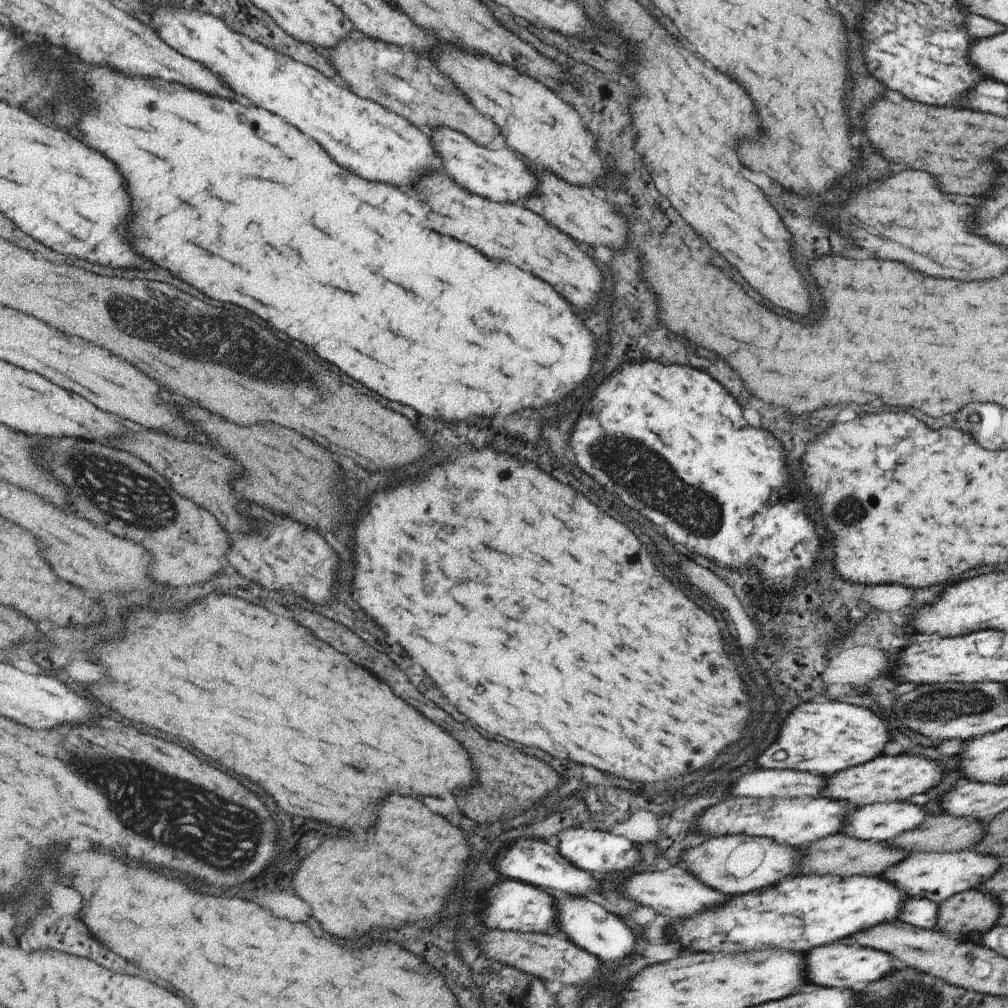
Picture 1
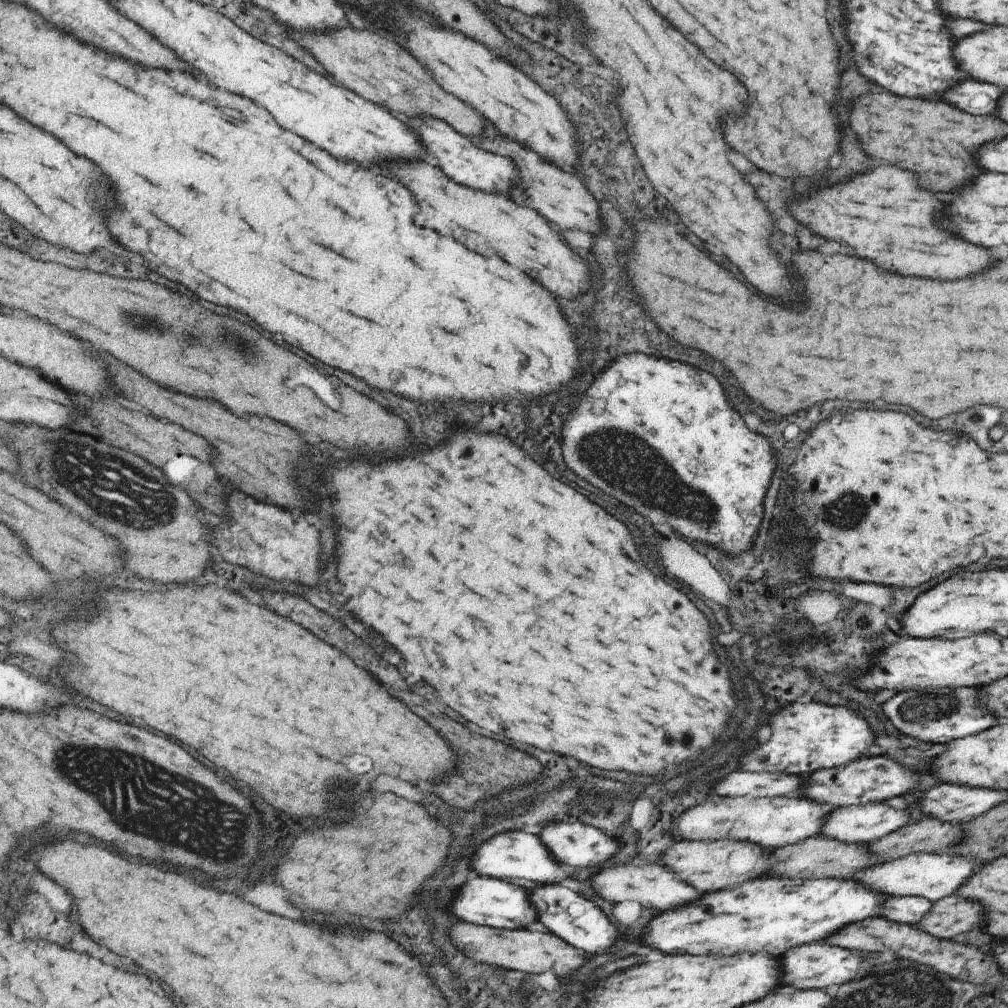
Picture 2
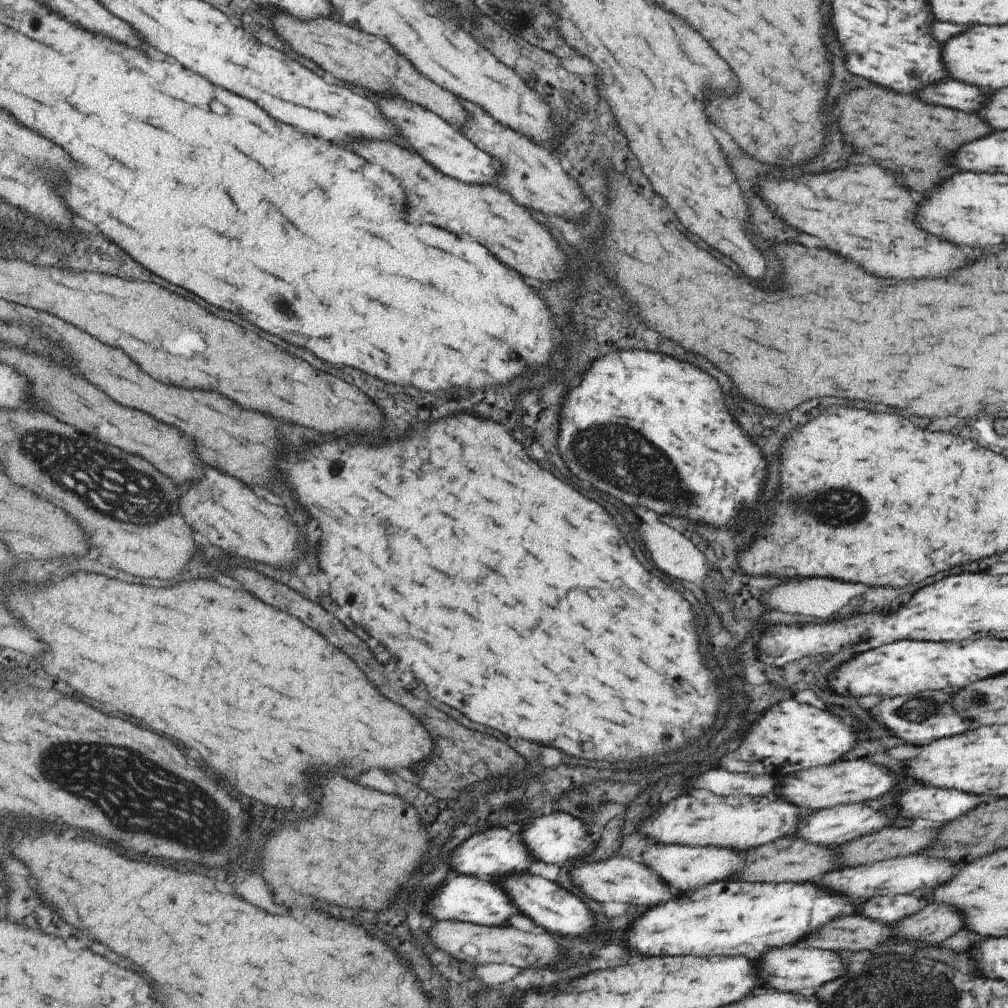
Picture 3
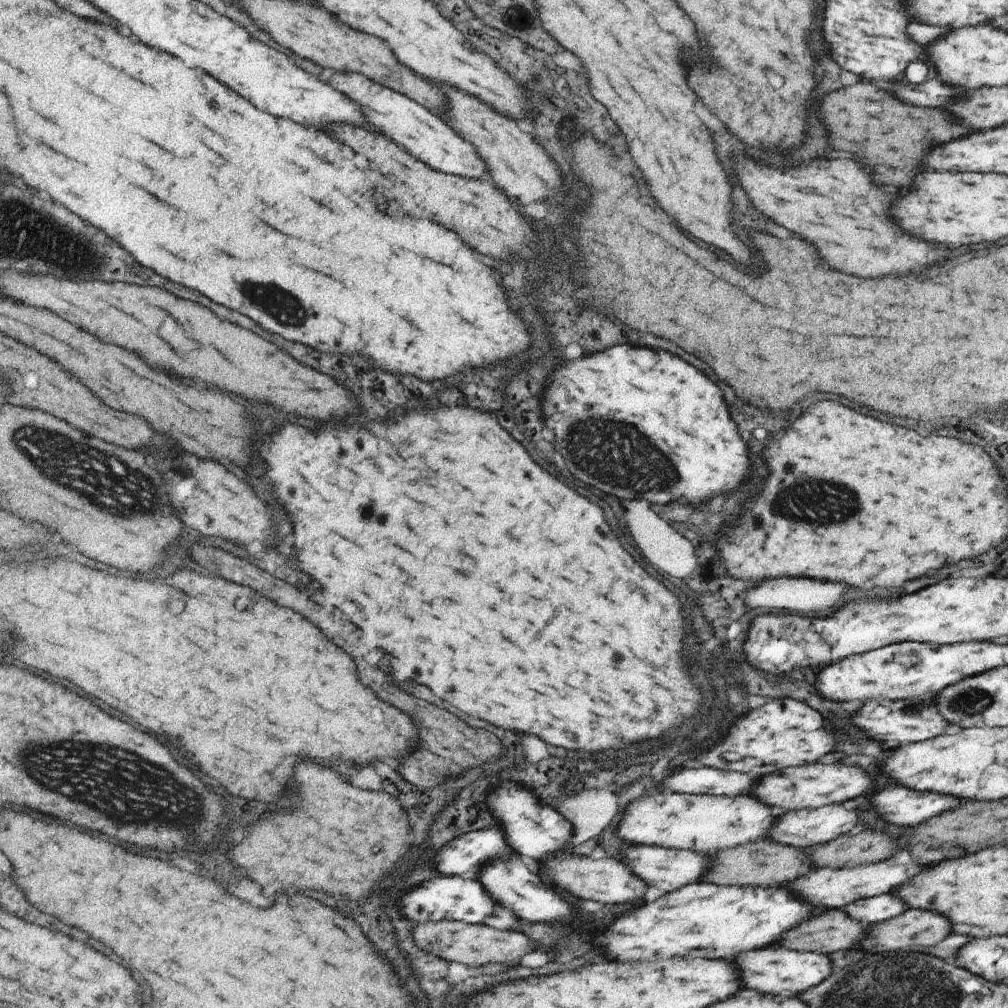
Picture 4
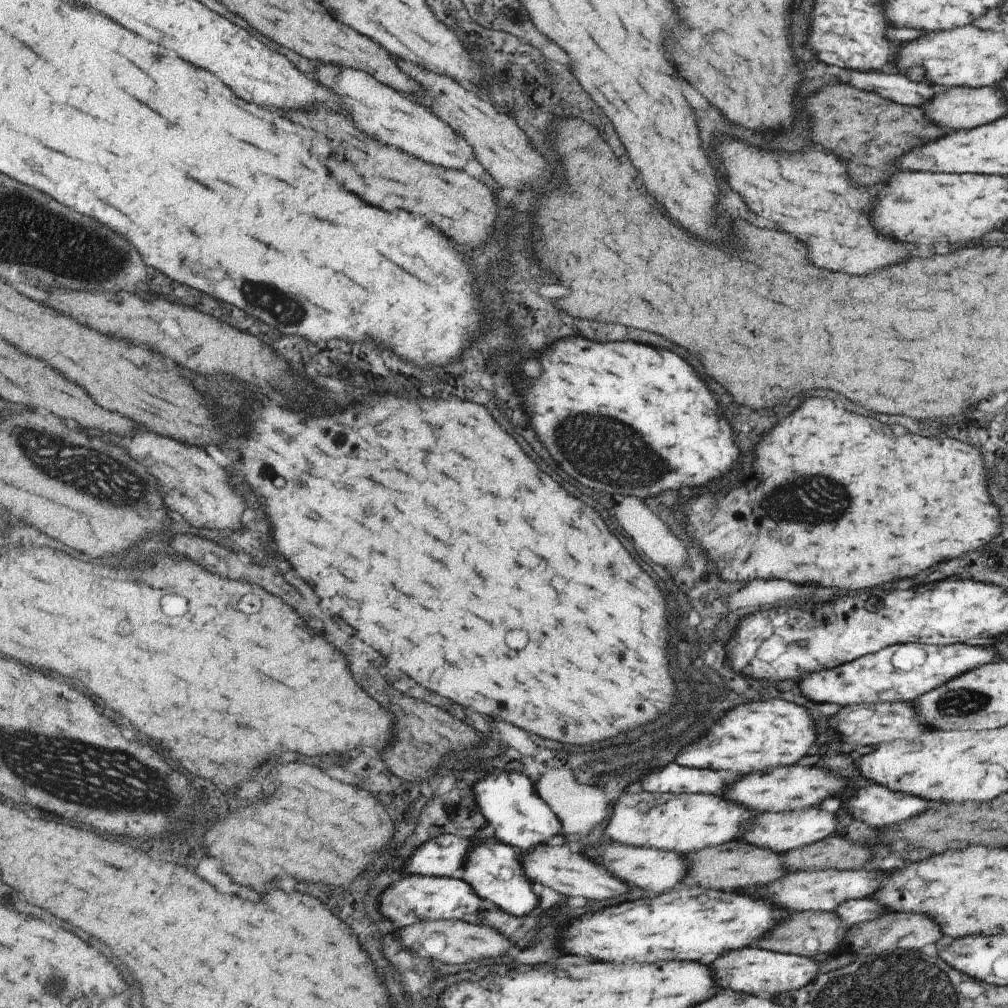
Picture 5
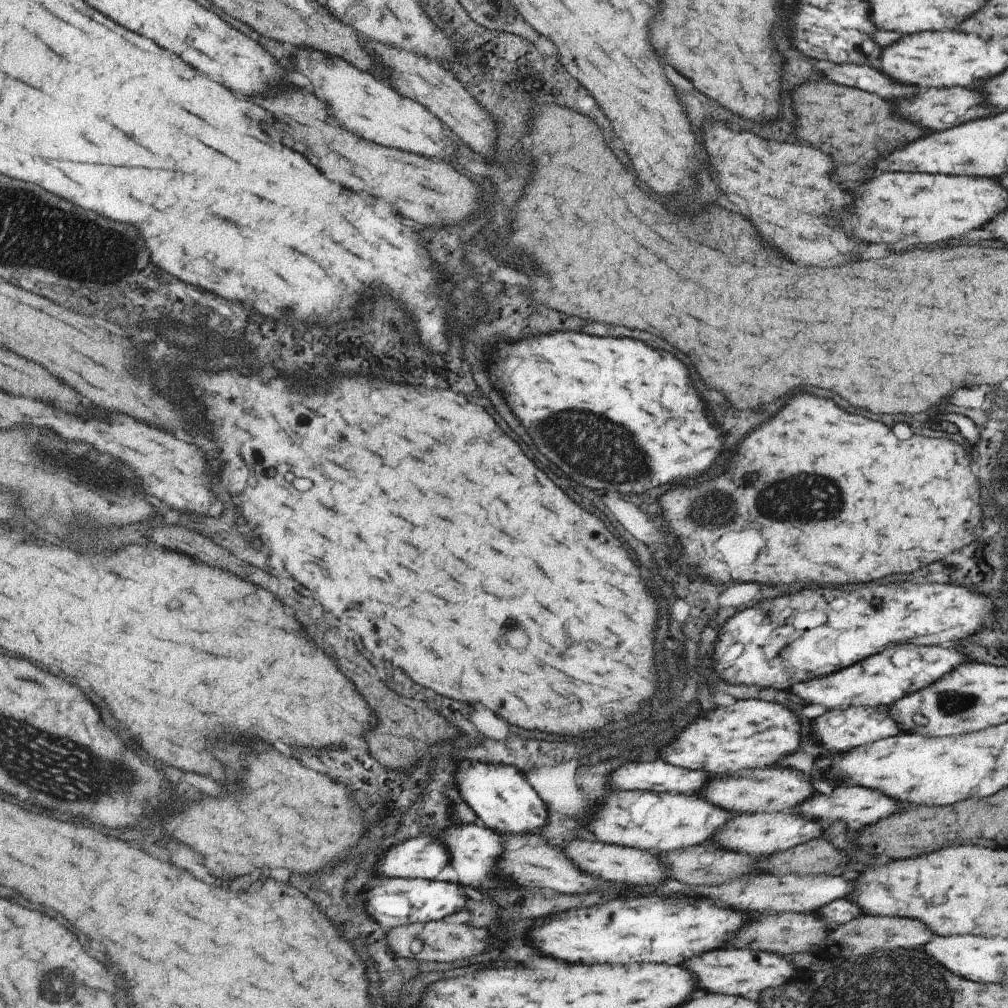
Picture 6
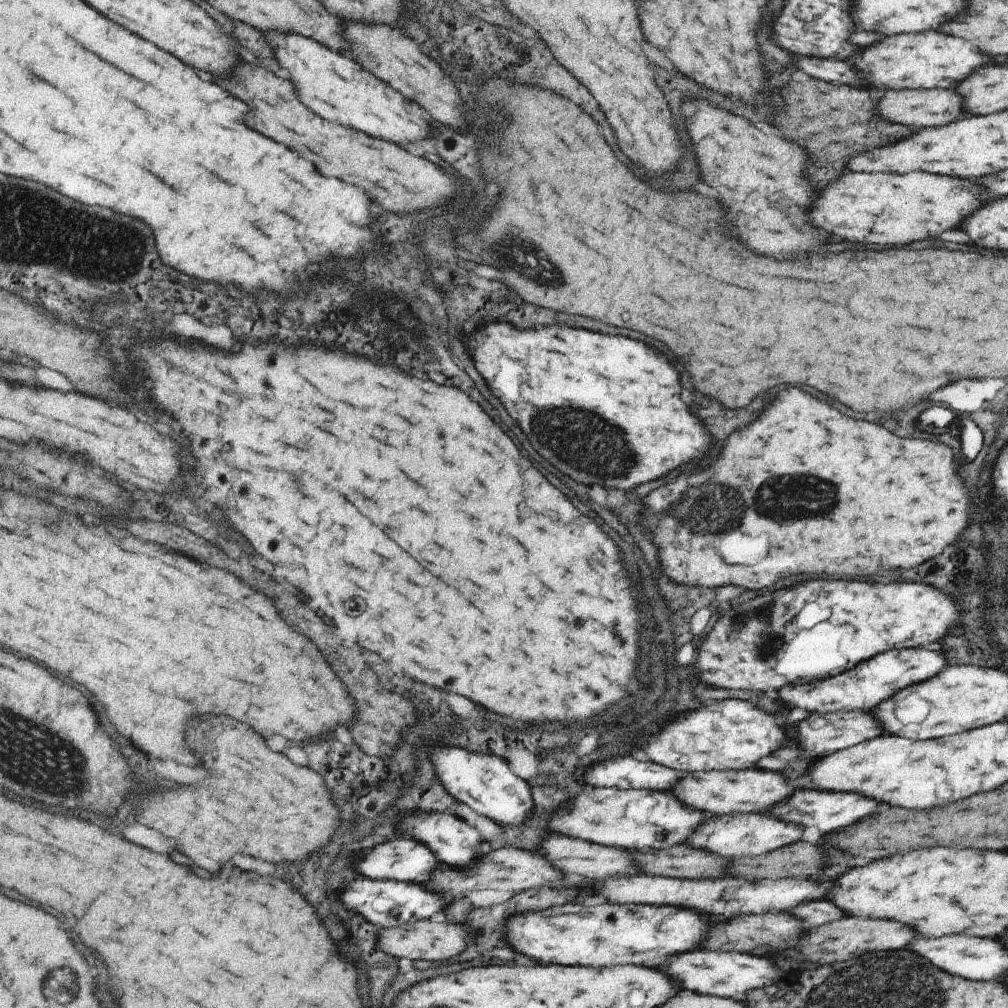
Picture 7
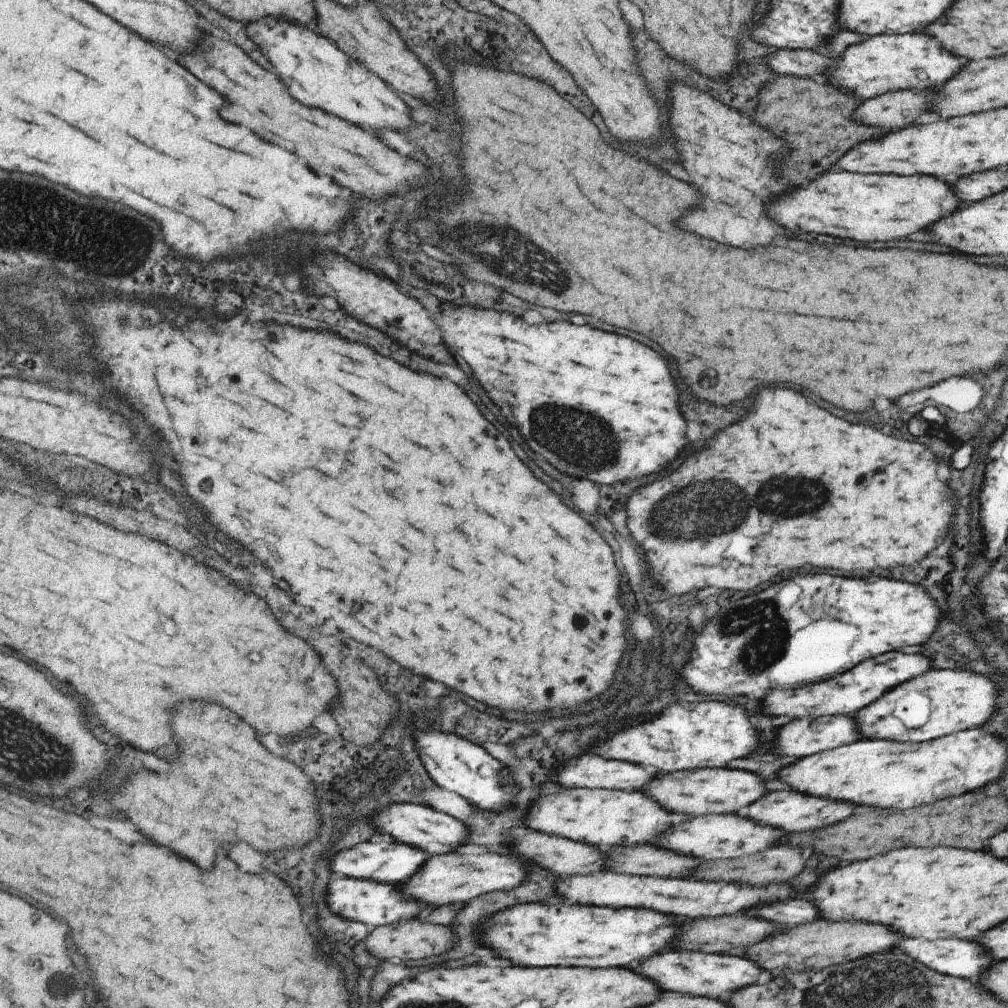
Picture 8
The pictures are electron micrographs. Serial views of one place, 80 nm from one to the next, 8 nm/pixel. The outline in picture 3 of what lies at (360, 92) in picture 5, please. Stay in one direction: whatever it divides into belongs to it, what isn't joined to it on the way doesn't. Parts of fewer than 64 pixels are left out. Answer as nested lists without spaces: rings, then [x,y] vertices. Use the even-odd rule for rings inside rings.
[[[383,93],[379,95],[376,104],[383,112],[383,116],[399,128],[405,142],[413,148],[411,151],[421,152],[421,156],[429,164],[437,166],[441,172],[447,172],[447,176],[455,176],[459,180],[467,180],[467,183],[481,185],[491,184],[495,176],[500,176],[497,174],[500,171],[497,159],[480,149],[461,129],[443,120],[442,116],[399,95]]]

